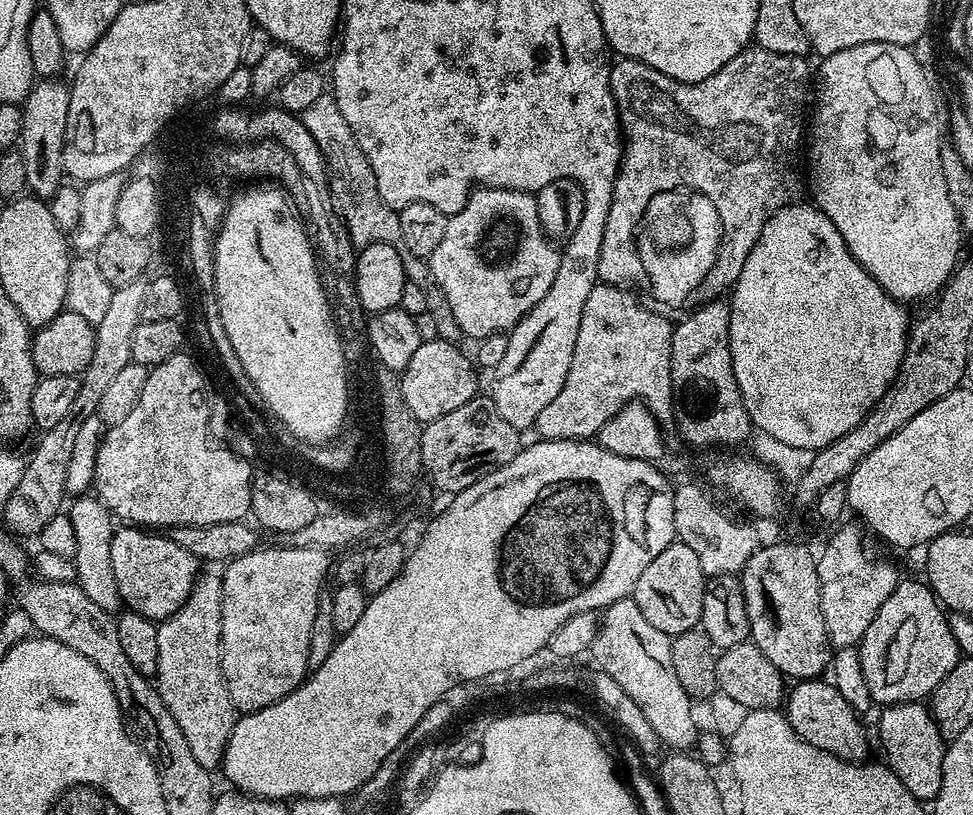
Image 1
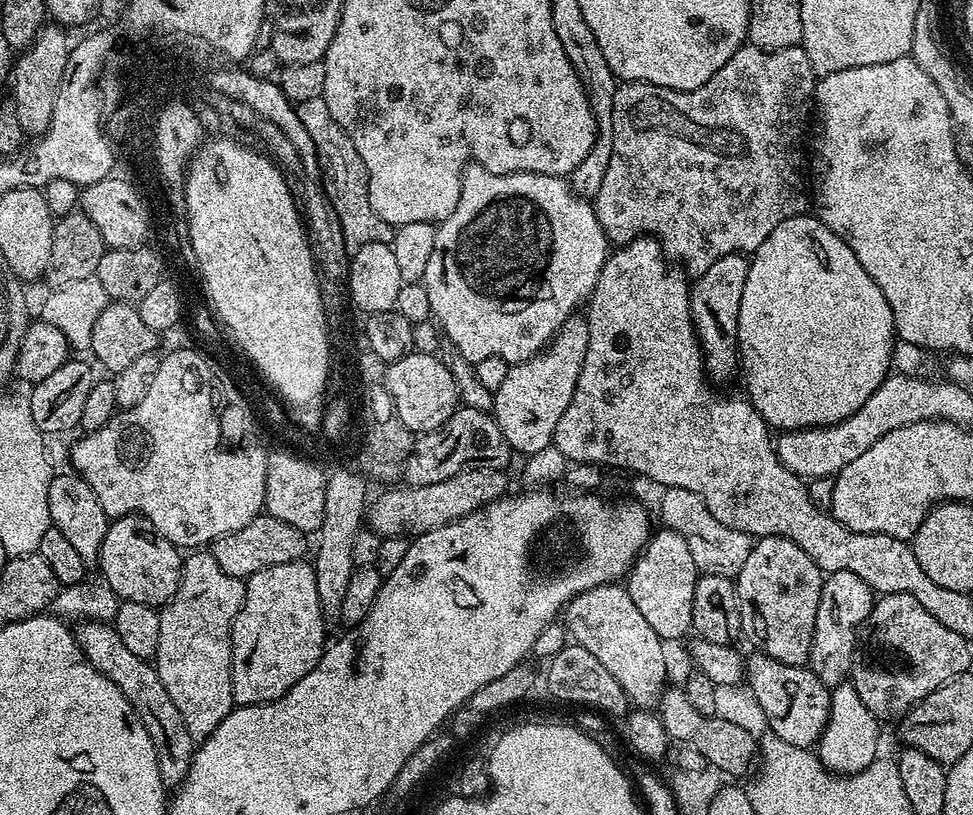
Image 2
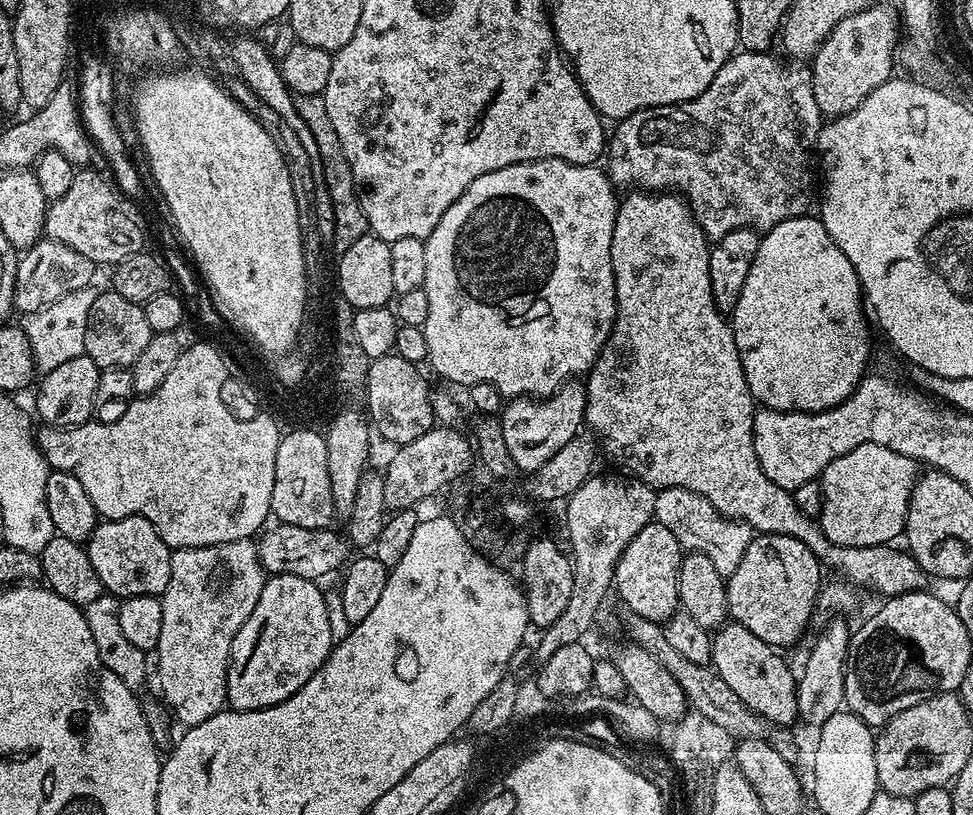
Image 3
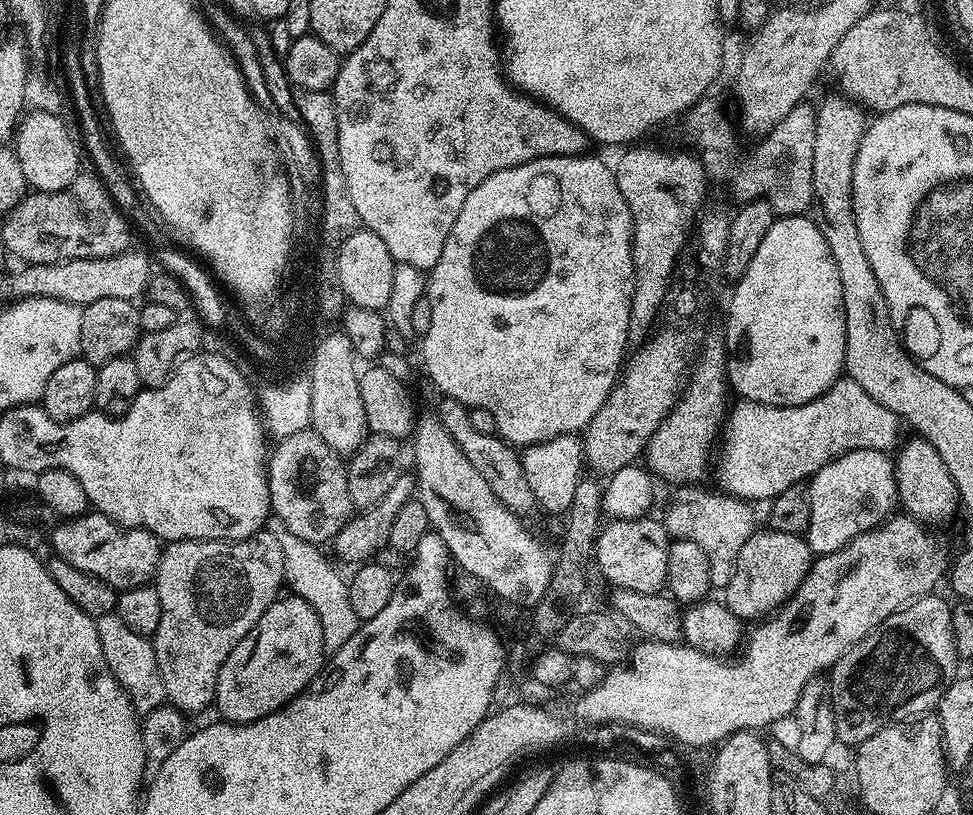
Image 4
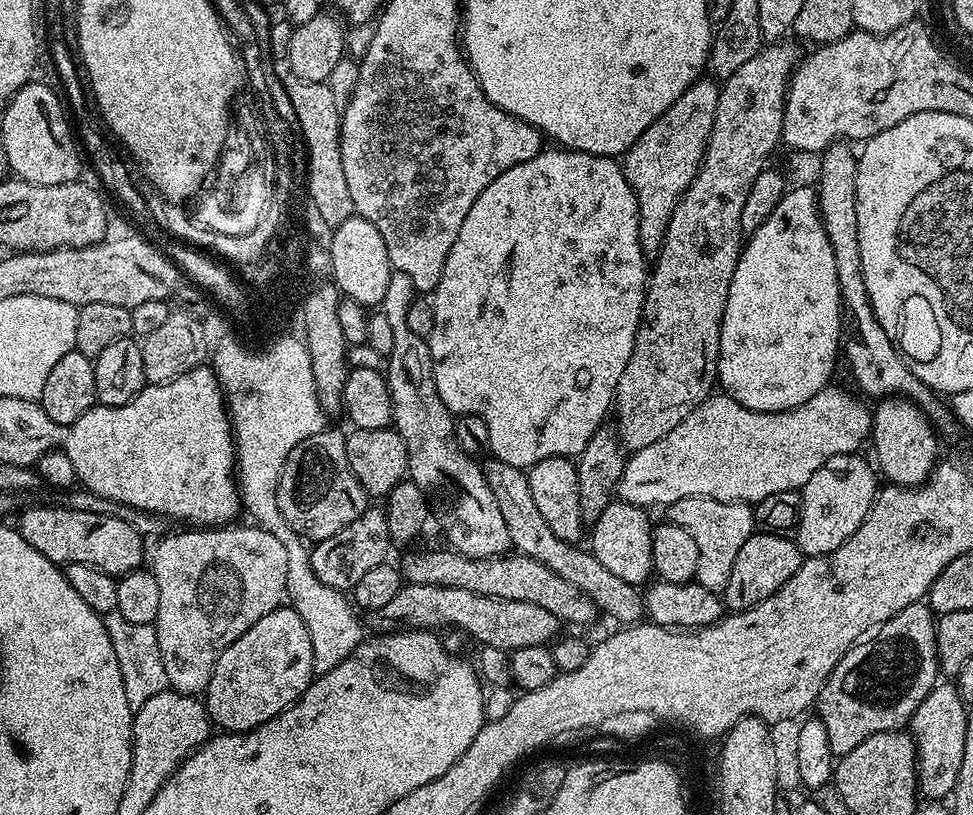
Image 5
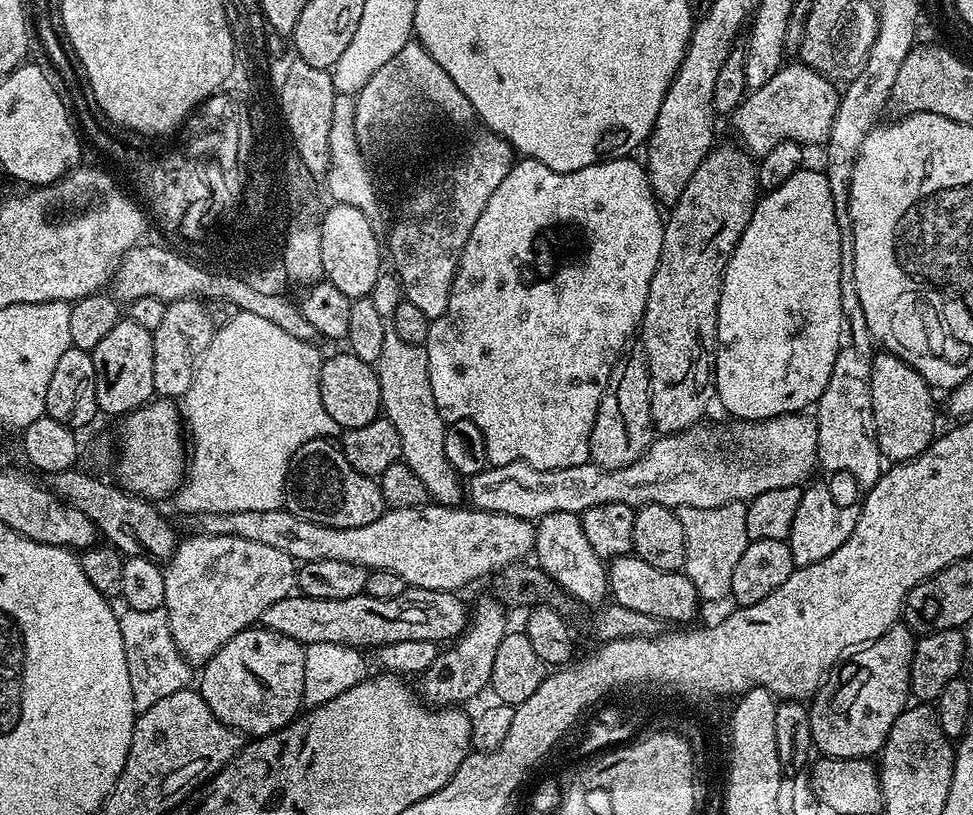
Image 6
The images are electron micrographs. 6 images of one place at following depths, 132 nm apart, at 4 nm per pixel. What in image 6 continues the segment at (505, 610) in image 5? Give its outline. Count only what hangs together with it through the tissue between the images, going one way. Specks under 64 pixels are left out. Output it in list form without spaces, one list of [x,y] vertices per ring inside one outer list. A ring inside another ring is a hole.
[[[409,586],[405,587],[402,594],[398,594],[398,598],[389,600],[363,594],[337,600],[293,594],[274,602],[274,606],[264,612],[262,624],[272,632],[294,638],[305,646],[314,643],[338,643],[359,650],[375,650],[390,642],[452,642],[466,628],[470,613],[469,605],[464,605],[458,597],[456,592]]]

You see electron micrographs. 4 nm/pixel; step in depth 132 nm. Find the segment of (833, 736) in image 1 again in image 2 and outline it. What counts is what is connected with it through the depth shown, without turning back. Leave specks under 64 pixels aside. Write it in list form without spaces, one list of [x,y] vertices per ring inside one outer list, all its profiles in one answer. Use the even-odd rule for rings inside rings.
[[[760,654],[755,655],[749,655],[746,660],[746,685],[758,698],[771,735],[782,738],[782,742],[790,742],[790,746],[812,748],[827,726],[831,709],[829,685],[821,682],[807,666],[783,664]]]

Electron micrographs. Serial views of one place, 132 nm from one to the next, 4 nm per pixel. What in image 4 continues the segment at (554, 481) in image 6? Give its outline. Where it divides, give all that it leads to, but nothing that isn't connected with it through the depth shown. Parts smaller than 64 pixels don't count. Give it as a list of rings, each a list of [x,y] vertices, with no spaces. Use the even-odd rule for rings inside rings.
[[[847,378],[837,380],[821,396],[802,406],[783,408],[737,399],[722,430],[723,491],[749,502],[771,502],[782,490],[791,484],[804,484],[819,468],[842,454],[854,450],[891,453],[901,443],[900,428],[902,422],[897,416],[874,402],[858,382]]]

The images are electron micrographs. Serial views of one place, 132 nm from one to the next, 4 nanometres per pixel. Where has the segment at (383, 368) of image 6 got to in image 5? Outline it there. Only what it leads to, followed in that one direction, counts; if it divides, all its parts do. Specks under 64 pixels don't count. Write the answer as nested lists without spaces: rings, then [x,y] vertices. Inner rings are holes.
[[[393,271],[389,284],[386,286],[386,298],[382,310],[394,329],[394,350],[386,357],[386,379],[390,398],[392,399],[392,424],[396,433],[406,442],[408,451],[408,476],[423,490],[428,497],[429,505],[436,508],[448,519],[448,540],[455,551],[464,556],[472,556],[476,560],[485,560],[492,556],[503,556],[512,548],[510,534],[506,530],[506,521],[498,511],[498,501],[494,499],[494,490],[484,477],[483,467],[473,457],[460,449],[454,438],[456,425],[453,413],[448,411],[438,394],[438,386],[434,382],[434,366],[430,346],[425,337],[413,334],[406,326],[406,310],[410,310],[412,301],[417,295],[414,282],[406,278],[406,274]]]

